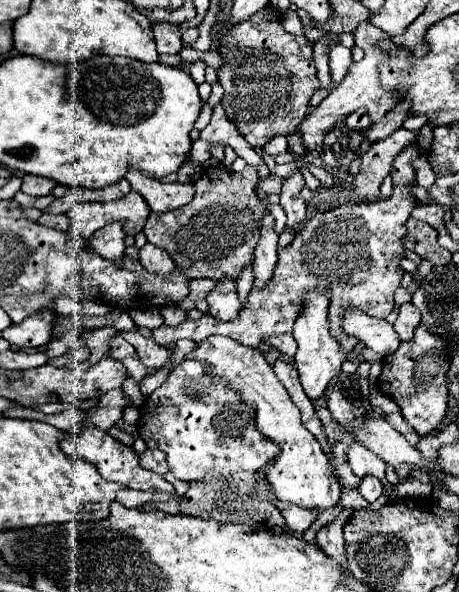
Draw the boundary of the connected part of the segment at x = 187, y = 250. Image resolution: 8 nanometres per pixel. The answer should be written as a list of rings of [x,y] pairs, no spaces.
[[[246,166],[240,174],[226,168],[204,170],[194,182],[196,196],[188,206],[164,214],[150,212],[144,226],[146,240],[164,248],[186,278],[238,278],[242,268],[252,260],[266,214],[256,196],[256,182],[258,172],[254,166]]]

